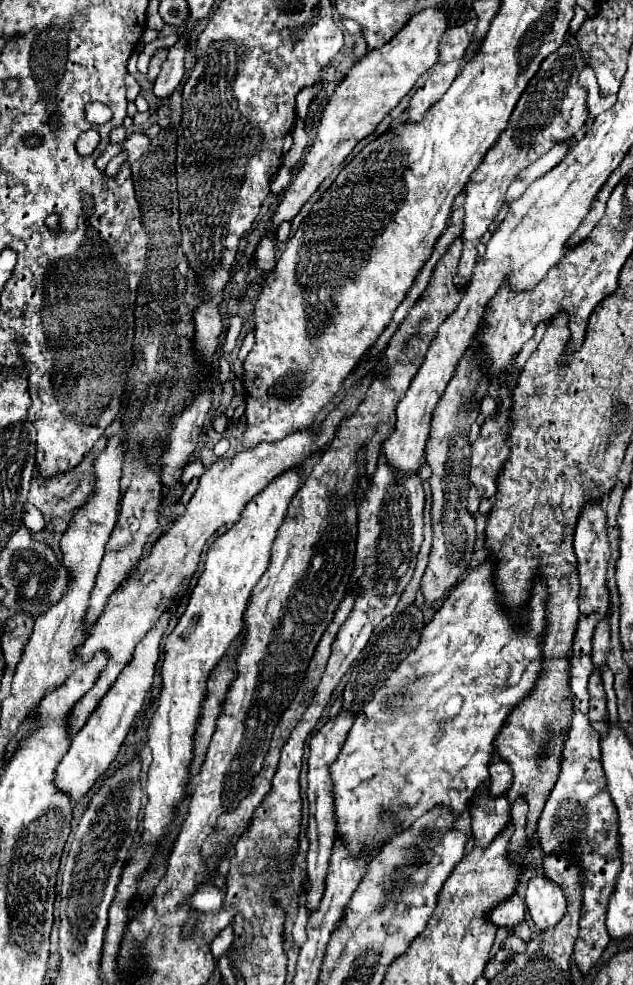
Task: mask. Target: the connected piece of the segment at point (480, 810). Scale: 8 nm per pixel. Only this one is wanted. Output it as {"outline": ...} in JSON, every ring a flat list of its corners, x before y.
{"outline":[[483,783,475,791,469,811,473,819,471,827,473,827,475,845,479,847,487,847,511,819,511,805,507,797,505,795,493,797,489,791,489,783]]}

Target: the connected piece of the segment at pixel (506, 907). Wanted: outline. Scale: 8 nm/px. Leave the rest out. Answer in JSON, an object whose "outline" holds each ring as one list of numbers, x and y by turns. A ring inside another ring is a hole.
{"outline":[[515,893,511,899,503,901,499,907,495,907,491,913,489,913,489,919,493,923,497,923,497,927,509,927,509,933,513,933,513,927,517,923,523,923,525,921,525,907,523,907,523,913,519,911,519,907,515,905,519,899,519,895]]}

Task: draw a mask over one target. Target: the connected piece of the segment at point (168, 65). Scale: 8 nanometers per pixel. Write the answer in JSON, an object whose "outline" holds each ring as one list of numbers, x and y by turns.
{"outline":[[185,35,169,49,169,55,161,67,161,73,157,77,157,81,153,83,153,93,155,97,163,99,163,97,169,97,175,87,181,83,183,75,185,75,185,67,183,67,183,59,185,59,185,47,187,47,187,41,185,41]]}

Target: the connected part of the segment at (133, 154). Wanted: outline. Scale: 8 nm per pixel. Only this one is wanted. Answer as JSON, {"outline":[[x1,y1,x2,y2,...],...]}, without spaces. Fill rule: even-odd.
{"outline":[[137,131,137,133,131,133,125,141,123,141,123,151,127,153,127,161,129,163,135,163,143,153,147,153,149,149,149,137,143,133,143,131]]}

